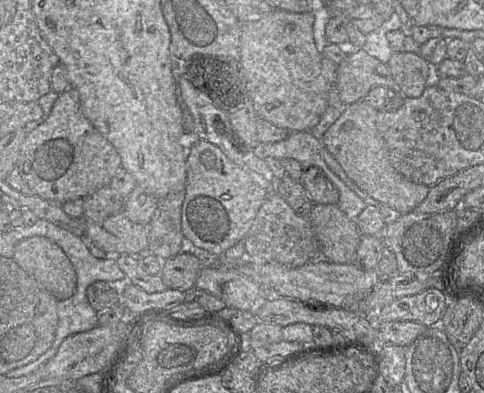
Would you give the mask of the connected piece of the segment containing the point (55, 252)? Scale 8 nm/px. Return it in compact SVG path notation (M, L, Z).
M43 236L19 241L12 260L44 286L57 300L65 300L76 291L76 272L64 251Z

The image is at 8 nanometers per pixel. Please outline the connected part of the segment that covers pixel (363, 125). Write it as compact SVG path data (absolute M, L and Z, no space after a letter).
M364 101L347 106L325 132L321 142L363 192L400 214L407 214L422 203L430 187L411 182L395 170L386 143L376 126L378 112Z

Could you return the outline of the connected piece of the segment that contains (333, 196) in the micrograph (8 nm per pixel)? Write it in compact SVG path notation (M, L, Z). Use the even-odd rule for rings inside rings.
M305 167L300 183L313 204L338 204L339 192L321 169Z

